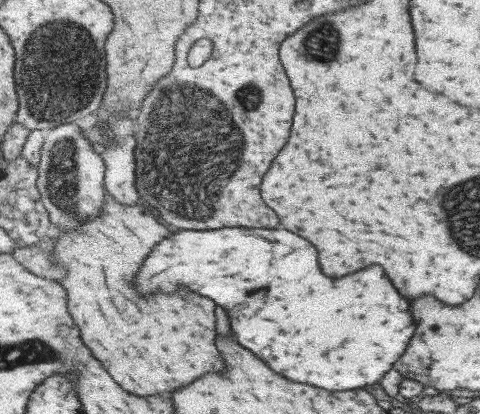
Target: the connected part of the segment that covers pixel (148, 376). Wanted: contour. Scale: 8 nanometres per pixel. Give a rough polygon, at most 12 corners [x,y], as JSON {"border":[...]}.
{"border":[[108,192],[55,230],[83,342],[150,397],[222,373],[212,299],[140,297],[172,234]]}

